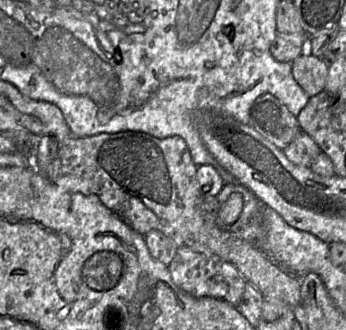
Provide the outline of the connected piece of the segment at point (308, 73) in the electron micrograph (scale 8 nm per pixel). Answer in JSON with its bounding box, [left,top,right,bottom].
[291,51,329,98]

